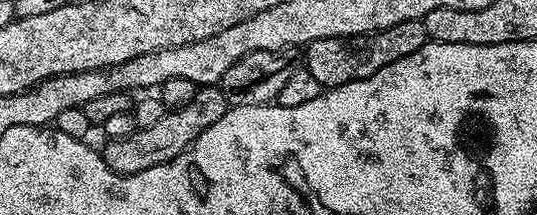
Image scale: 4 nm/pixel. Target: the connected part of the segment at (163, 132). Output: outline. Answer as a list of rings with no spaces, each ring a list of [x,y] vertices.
[[[201,86],[196,92],[194,101],[190,101],[190,105],[177,111],[167,112],[162,117],[162,121],[156,122],[155,125],[139,128],[134,133],[130,133],[130,137],[108,139],[105,147],[102,147],[106,165],[119,175],[133,175],[142,173],[154,165],[168,163],[174,157],[178,157],[178,153],[191,147],[192,142],[199,135],[206,133],[206,129],[210,129],[210,125],[214,125],[214,121],[220,120],[228,111],[229,106],[230,104],[220,92],[219,86]]]

